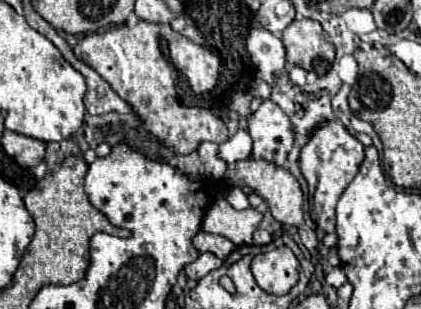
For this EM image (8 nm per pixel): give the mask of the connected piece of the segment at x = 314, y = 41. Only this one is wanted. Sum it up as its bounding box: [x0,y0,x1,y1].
[282,19,336,77]

